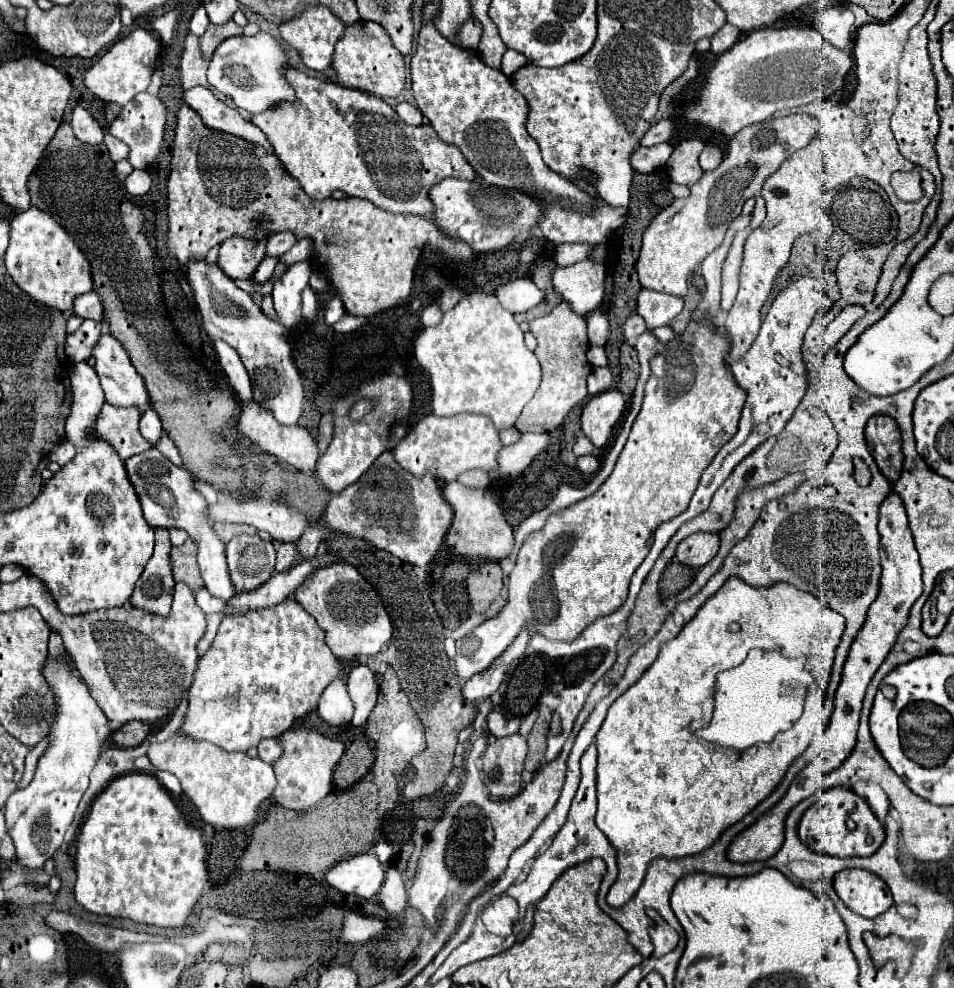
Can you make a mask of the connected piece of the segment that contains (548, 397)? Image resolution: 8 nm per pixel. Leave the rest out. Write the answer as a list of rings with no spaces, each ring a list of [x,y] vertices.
[[[560,302],[552,312],[530,322],[530,332],[534,334],[538,346],[534,350],[542,366],[542,382],[534,398],[524,406],[522,414],[516,420],[520,432],[552,432],[562,426],[566,414],[580,404],[586,396],[586,378],[592,372],[590,362],[586,360],[588,338],[586,338],[586,320],[576,314],[566,302]]]

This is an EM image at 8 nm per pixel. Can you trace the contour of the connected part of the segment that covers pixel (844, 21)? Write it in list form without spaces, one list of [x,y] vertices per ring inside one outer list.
[[[828,6],[816,14],[816,30],[836,48],[846,50],[852,46],[854,14],[848,6]]]

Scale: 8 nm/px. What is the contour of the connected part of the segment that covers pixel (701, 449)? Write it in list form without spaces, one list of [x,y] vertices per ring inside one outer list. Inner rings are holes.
[[[690,322],[686,334],[676,336],[666,344],[662,354],[650,360],[652,374],[646,384],[644,404],[614,472],[596,494],[552,514],[542,530],[532,532],[524,540],[516,566],[508,576],[510,584],[504,608],[472,630],[472,636],[478,640],[462,638],[456,642],[456,672],[460,678],[468,680],[476,672],[486,670],[514,642],[524,626],[536,628],[536,632],[548,640],[572,642],[596,618],[606,616],[624,604],[628,582],[652,548],[654,530],[664,520],[670,520],[688,508],[704,468],[712,462],[720,446],[724,446],[724,442],[728,442],[738,430],[746,392],[732,380],[724,362],[728,348],[730,338],[726,334],[716,334],[712,326]]]

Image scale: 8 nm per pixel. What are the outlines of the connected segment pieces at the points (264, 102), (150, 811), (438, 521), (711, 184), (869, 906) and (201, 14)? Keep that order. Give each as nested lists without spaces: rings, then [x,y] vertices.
[[[260,30],[254,36],[234,36],[224,40],[212,56],[208,82],[220,94],[228,96],[240,110],[246,110],[248,114],[260,114],[280,102],[296,102],[294,90],[284,76],[288,68],[288,56],[282,44],[268,32]]]
[[[132,772],[126,778],[116,778],[94,800],[86,822],[76,842],[76,886],[74,894],[78,904],[98,916],[126,918],[136,924],[180,928],[190,916],[194,904],[204,892],[208,882],[206,846],[200,830],[188,828],[166,788],[150,774]]]
[[[384,452],[344,494],[332,496],[324,516],[332,530],[364,538],[412,566],[428,566],[434,560],[444,546],[452,518],[454,510],[444,500],[438,480],[430,474],[420,478],[408,474],[390,452]]]
[[[790,114],[740,130],[730,140],[730,154],[726,154],[722,164],[716,170],[706,172],[690,188],[688,198],[674,200],[646,228],[640,258],[636,262],[642,288],[684,298],[688,290],[688,276],[724,242],[730,222],[742,212],[742,204],[748,198],[758,196],[764,180],[776,172],[792,152],[804,148],[816,136],[816,130],[818,122],[810,114]]]
[[[852,868],[838,872],[834,876],[834,888],[840,900],[864,918],[880,916],[894,904],[884,880],[868,870]]]
[[[200,6],[194,14],[192,14],[192,20],[190,20],[190,32],[192,34],[196,34],[196,36],[200,36],[206,28],[208,28],[208,18],[206,18],[206,10],[204,10],[204,6]]]

